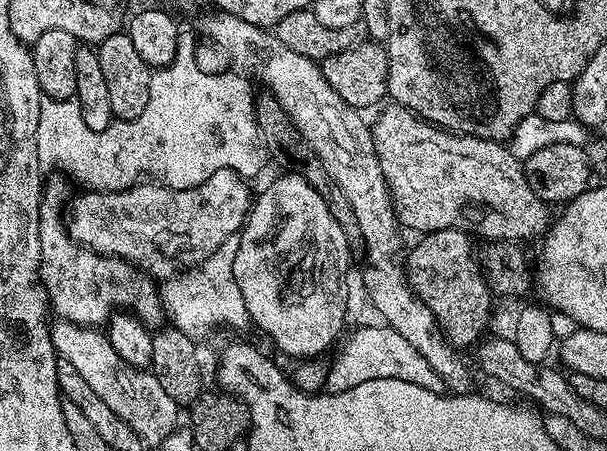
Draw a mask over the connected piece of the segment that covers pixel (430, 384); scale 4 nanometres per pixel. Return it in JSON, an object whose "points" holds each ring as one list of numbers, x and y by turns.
{"points":[[378,324,365,325,362,329,355,330,349,338,344,338,345,346,343,341,336,350,338,353,334,355,333,362,328,362,325,389,330,393,338,393,359,387,359,383,367,383,371,379,403,379,419,387,427,387,427,391,446,392,445,380,435,375,431,363,427,363,427,359,423,359,423,355,419,355,419,351,411,347,389,324]]}

